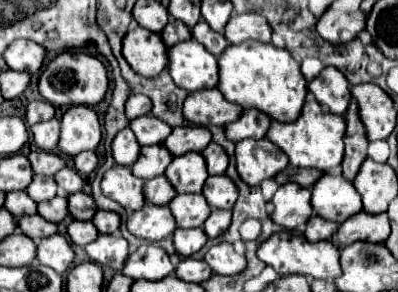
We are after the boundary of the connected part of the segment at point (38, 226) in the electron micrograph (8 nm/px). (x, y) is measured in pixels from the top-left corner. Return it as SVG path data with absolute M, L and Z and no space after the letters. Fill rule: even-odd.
M33 214L33 216L21 216L17 218L17 228L19 232L27 234L29 238L33 238L35 242L39 238L47 238L51 234L57 232L57 226L53 222L47 222L43 218L39 218L39 214Z

